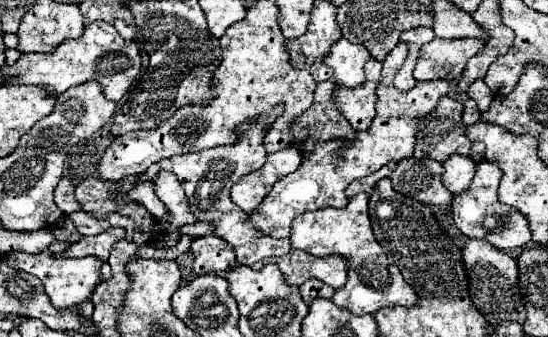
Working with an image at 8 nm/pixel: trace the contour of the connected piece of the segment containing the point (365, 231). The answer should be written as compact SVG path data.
M361 192L349 198L345 208L321 208L297 216L291 224L291 248L313 256L341 256L347 260L347 284L333 294L337 306L349 308L353 314L375 314L385 306L413 306L417 294L403 280L401 272L389 264L381 244L375 240L369 222L369 194Z

